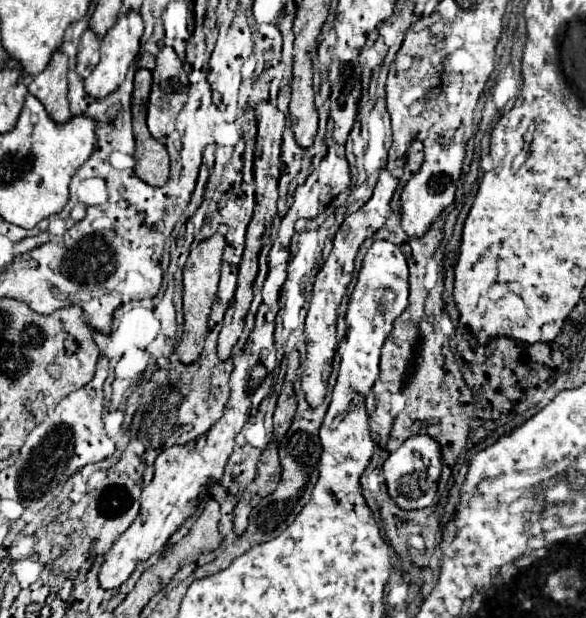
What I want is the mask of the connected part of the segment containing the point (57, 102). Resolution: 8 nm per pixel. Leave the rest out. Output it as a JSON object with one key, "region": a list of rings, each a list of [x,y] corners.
{"region":[[[54,52],[50,56],[48,66],[28,84],[28,92],[42,102],[48,116],[58,124],[64,124],[72,116],[66,98],[68,96],[66,72],[68,72],[68,58],[62,52]]]}

